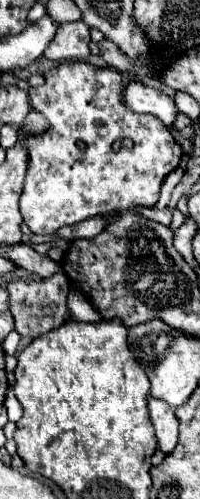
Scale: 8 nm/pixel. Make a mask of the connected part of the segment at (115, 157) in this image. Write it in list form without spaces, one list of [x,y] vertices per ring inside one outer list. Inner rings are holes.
[[[68,61],[68,63],[62,63],[58,67],[54,67],[50,73],[46,73],[46,83],[40,85],[40,87],[34,87],[30,89],[30,105],[32,105],[32,111],[36,113],[42,113],[48,123],[50,123],[50,131],[46,133],[40,133],[40,135],[32,135],[32,133],[22,133],[18,137],[18,143],[22,147],[26,147],[28,151],[28,169],[26,169],[26,181],[24,181],[24,189],[22,189],[22,195],[20,195],[20,213],[24,217],[24,223],[30,227],[32,233],[40,233],[40,235],[54,235],[60,227],[64,225],[72,225],[72,223],[80,223],[80,221],[86,221],[90,217],[96,217],[96,215],[110,215],[110,213],[118,213],[118,211],[134,211],[136,207],[154,207],[158,203],[158,195],[160,195],[160,185],[164,181],[164,177],[168,173],[172,173],[180,159],[182,159],[182,147],[174,141],[174,137],[170,135],[168,127],[162,125],[160,119],[156,119],[154,115],[134,115],[132,111],[126,111],[122,107],[122,75],[114,69],[98,69],[90,63],[84,63],[84,61]],[[118,139],[132,139],[134,143],[134,149],[132,151],[114,151],[112,149],[112,143],[118,141]],[[78,143],[86,143],[86,149],[82,151],[78,147]]]

